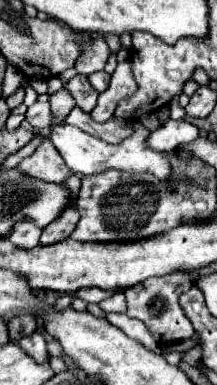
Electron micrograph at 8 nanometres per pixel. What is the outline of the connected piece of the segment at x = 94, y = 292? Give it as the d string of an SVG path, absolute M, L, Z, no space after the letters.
M81 288L81 290L77 290L75 292L75 296L77 298L81 298L81 300L85 300L85 302L95 302L95 304L99 304L103 298L109 298L109 296L113 296L115 292L123 292L125 288L117 288L117 290L101 290L101 288Z

